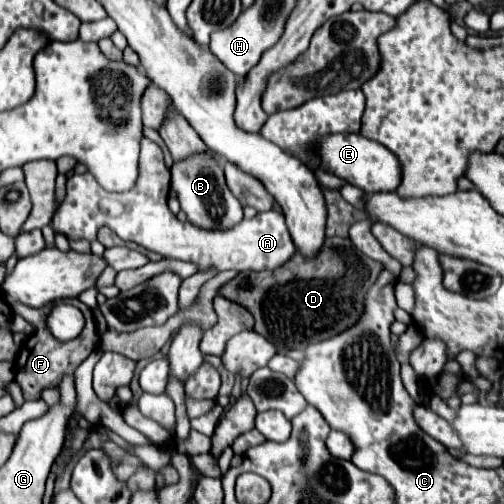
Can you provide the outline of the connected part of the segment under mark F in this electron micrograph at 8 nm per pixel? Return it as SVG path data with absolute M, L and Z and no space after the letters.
M78 300L78 308L82 310L84 318L86 318L86 326L82 330L82 334L70 342L58 342L48 330L46 330L46 316L52 310L52 304L46 304L44 308L28 308L26 304L16 304L16 314L20 314L22 318L26 318L36 330L30 338L26 338L20 346L20 352L16 356L16 376L14 380L18 382L18 386L22 388L22 396L24 400L40 400L40 394L44 388L58 388L60 380L68 374L74 372L90 354L92 350L98 348L100 344L100 336L98 336L98 328L96 328L96 320L92 314L92 308L88 308L86 304L82 304Z

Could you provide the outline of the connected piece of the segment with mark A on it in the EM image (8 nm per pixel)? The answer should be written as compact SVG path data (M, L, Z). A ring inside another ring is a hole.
M142 138L140 150L140 178L136 180L136 184L130 188L130 192L106 192L96 178L90 176L90 172L84 174L72 174L66 183L66 198L60 204L58 212L54 214L52 220L52 228L56 232L62 232L68 238L86 238L86 240L96 240L96 232L102 226L108 226L110 230L114 230L122 240L134 240L140 246L144 246L146 250L154 250L158 254L162 254L164 258L176 258L176 260L184 260L184 262L192 262L198 266L198 272L202 270L210 270L214 268L216 272L222 270L264 270L264 268L280 268L280 264L286 264L296 248L294 242L290 238L290 232L286 228L284 216L280 212L268 210L268 212L260 212L256 214L252 220L242 220L236 228L232 230L202 230L192 226L190 222L180 222L174 214L170 214L168 210L168 190L170 190L170 170L164 166L164 158L162 158L162 150L158 144L154 144L148 138Z

